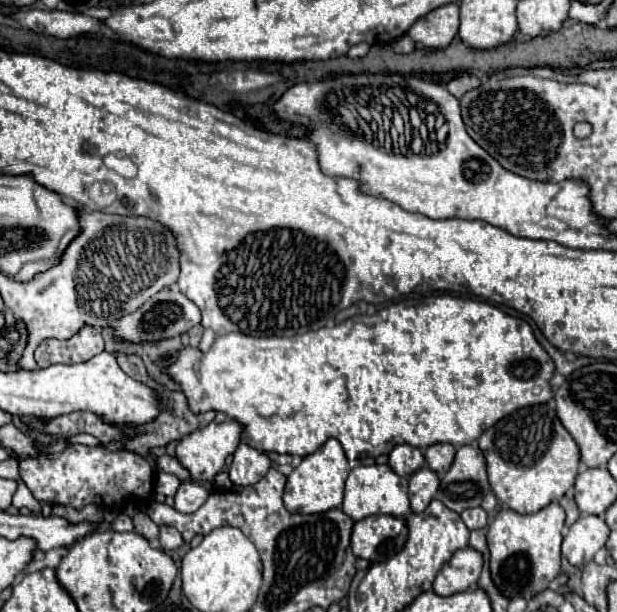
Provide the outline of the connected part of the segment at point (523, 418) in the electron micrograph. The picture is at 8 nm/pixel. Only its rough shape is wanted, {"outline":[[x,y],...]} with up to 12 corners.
{"outline":[[553,404],[479,438],[489,484],[519,514],[559,500],[579,446]]}

